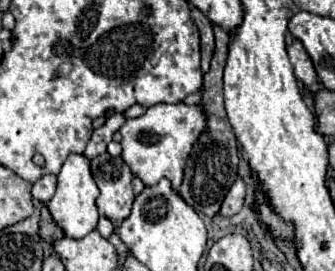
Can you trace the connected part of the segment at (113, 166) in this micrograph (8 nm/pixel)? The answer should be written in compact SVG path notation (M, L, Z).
M101 153L91 159L91 173L101 191L97 197L99 213L115 225L121 223L131 213L131 203L135 197L131 187L131 169L121 157Z

